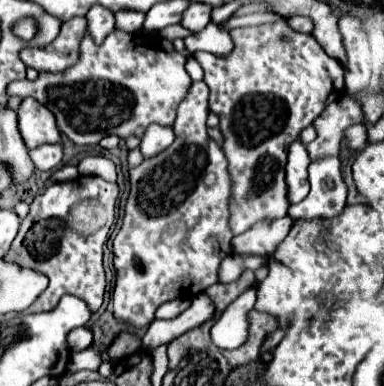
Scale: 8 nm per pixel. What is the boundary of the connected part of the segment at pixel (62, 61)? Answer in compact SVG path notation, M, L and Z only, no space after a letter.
M75 17L71 21L65 21L61 25L57 41L41 49L23 49L19 57L27 67L37 69L39 73L41 71L61 73L79 59L79 43L85 35L85 29L87 29L85 17Z

